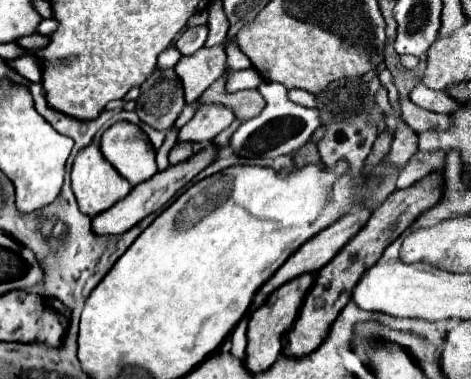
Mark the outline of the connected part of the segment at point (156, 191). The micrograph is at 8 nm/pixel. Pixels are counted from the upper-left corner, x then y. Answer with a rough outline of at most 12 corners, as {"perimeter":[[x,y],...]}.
{"perimeter":[[208,144],[92,218],[96,236],[128,232],[214,160]]}

